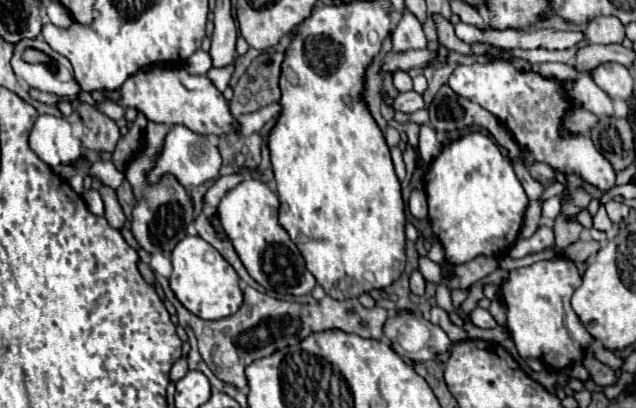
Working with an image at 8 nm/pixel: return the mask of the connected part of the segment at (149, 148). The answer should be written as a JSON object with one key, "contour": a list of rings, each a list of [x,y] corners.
{"contour":[[[149,123],[145,129],[145,149],[125,169],[125,177],[131,183],[133,193],[135,193],[131,231],[137,239],[137,243],[149,253],[161,253],[159,249],[171,253],[173,247],[187,235],[187,227],[195,219],[193,199],[191,199],[189,191],[183,185],[179,185],[179,181],[175,181],[175,177],[165,173],[157,183],[147,181],[147,173],[155,167],[155,161],[163,149],[163,141],[165,141],[167,131],[169,131],[167,125]]]}

